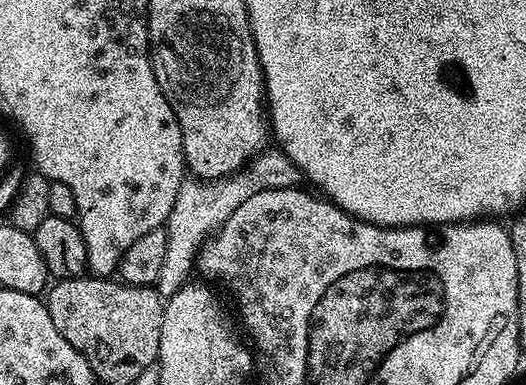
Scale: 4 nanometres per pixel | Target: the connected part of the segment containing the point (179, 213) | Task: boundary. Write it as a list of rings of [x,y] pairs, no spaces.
[[[278,148],[264,149],[262,154],[255,155],[247,165],[241,167],[235,174],[230,174],[228,178],[204,180],[194,176],[184,177],[181,188],[177,188],[177,200],[173,200],[173,212],[169,212],[165,223],[167,231],[165,265],[161,268],[161,276],[157,283],[159,295],[165,300],[172,298],[182,286],[187,285],[189,281],[187,273],[193,270],[196,265],[203,243],[221,228],[221,224],[225,224],[225,220],[229,220],[229,216],[233,216],[233,212],[237,212],[237,208],[241,204],[245,204],[245,200],[249,200],[249,196],[257,196],[257,192],[265,192],[266,190],[280,190],[290,186],[298,187],[302,180],[303,177],[297,164],[293,164],[293,160],[289,160],[289,156],[285,156]]]

